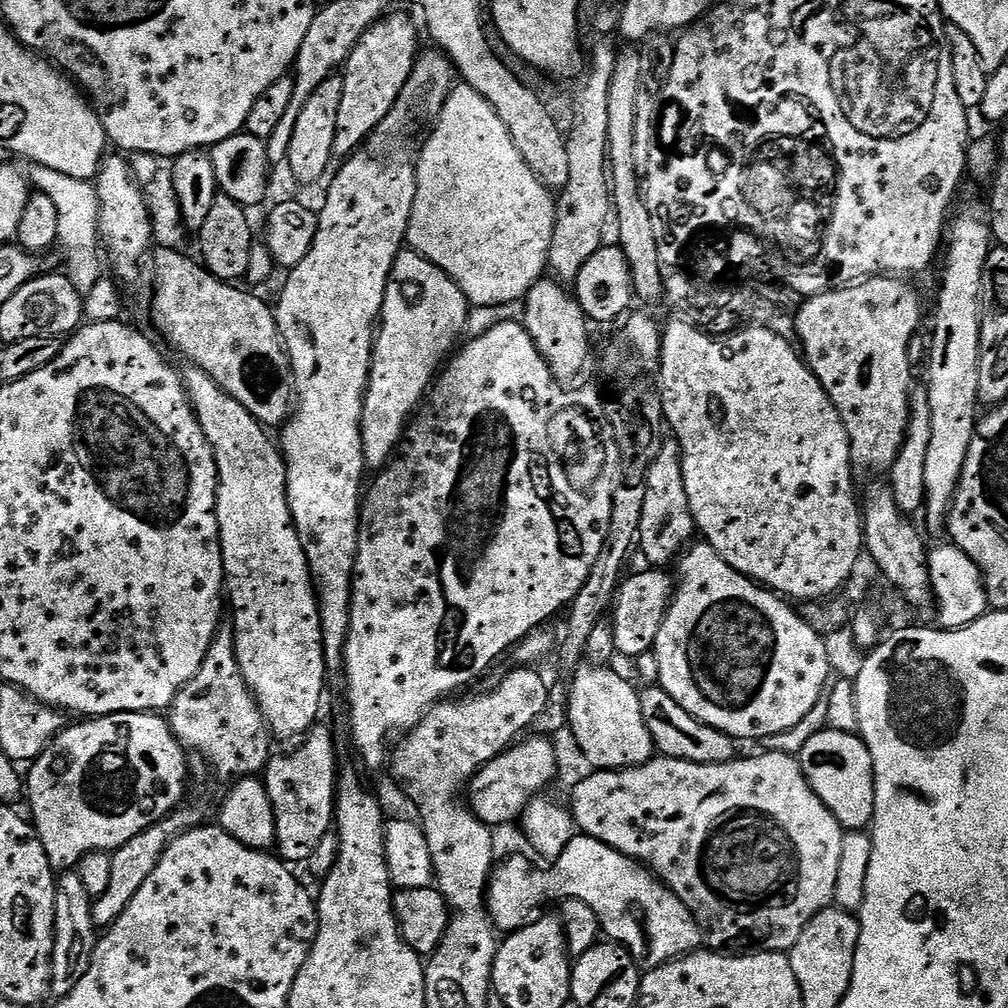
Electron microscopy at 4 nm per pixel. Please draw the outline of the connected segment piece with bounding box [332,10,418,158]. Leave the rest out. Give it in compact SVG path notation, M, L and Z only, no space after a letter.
M393 10L381 20L376 20L362 34L362 38L354 46L354 50L344 63L342 75L342 106L338 106L338 130L334 130L333 157L347 158L367 141L381 122L390 114L390 110L398 102L402 90L416 65L418 47L416 48L416 24L401 10Z

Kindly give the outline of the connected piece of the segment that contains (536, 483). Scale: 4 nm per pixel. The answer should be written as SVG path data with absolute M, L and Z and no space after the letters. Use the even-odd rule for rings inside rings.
M507 320L486 330L486 334L471 337L467 343L445 363L428 389L427 396L420 401L420 407L412 413L391 460L375 473L376 481L367 485L360 506L358 550L352 571L350 630L344 647L342 679L348 687L352 744L368 768L380 768L383 764L385 767L390 760L390 745L411 732L429 708L459 693L456 691L463 684L478 679L507 648L508 651L515 649L523 636L547 625L555 612L563 613L571 605L586 578L590 578L590 570L594 562L598 562L598 554L602 554L602 542L606 542L606 534L610 530L612 491L624 474L620 446L614 444L608 450L604 428L599 420L601 400L596 396L586 396L586 384L582 378L569 380L566 387L562 386L542 354L536 350L523 323ZM578 461L596 466L594 478L583 486L577 485L570 474L570 464Z

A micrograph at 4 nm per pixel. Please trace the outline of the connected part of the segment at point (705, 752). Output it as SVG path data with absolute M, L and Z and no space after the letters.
M659 686L639 689L642 702L642 718L646 718L646 730L650 730L655 751L662 756L689 760L699 764L717 764L733 759L737 755L737 741L725 732L719 732L714 726L703 724L698 718L686 714L670 694Z

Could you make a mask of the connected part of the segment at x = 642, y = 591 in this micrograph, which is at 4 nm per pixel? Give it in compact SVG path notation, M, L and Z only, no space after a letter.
M664 570L636 572L633 576L625 575L620 581L615 597L610 605L610 623L614 634L614 646L623 656L644 656L656 647L658 630L666 618L674 595L674 580Z

